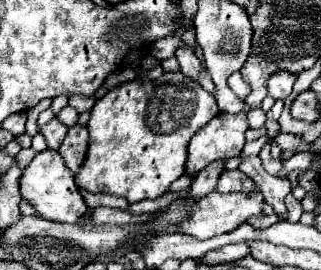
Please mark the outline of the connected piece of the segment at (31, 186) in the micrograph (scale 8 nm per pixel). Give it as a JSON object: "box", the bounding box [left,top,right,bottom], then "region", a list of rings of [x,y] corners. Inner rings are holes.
{"box":[20,149,88,223],"region":[[[52,149],[36,153],[36,157],[28,163],[28,167],[24,169],[24,173],[20,177],[20,195],[28,203],[32,203],[32,207],[36,209],[38,215],[42,215],[44,219],[50,219],[50,221],[76,223],[88,211],[82,195],[78,193],[78,187],[74,183],[74,175],[64,165],[60,153],[52,151]]]}

